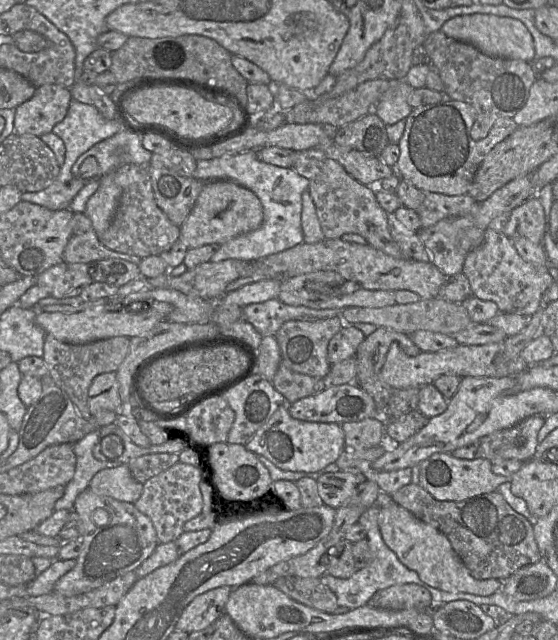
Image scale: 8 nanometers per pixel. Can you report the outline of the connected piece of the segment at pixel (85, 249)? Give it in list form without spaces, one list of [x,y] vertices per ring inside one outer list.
[[[73,213],[72,233],[63,252],[63,261],[92,264],[108,258],[121,258],[137,265],[142,260],[139,256],[106,248],[99,241],[91,220],[84,213]]]

